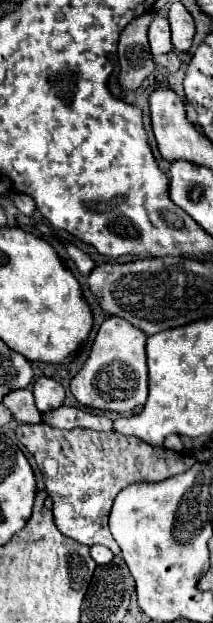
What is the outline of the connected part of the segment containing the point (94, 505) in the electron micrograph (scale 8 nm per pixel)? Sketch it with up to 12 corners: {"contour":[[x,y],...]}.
{"contour":[[20,424],[42,464],[58,530],[120,548],[114,496],[186,472],[188,454],[120,432]]}

